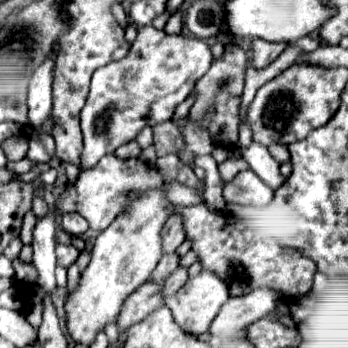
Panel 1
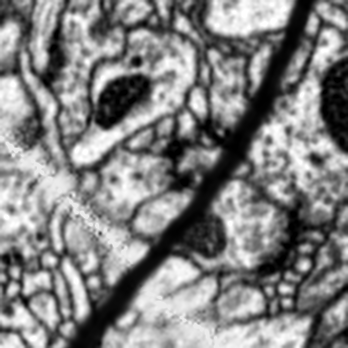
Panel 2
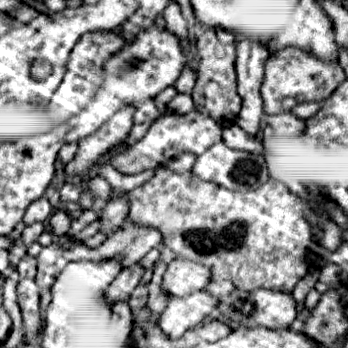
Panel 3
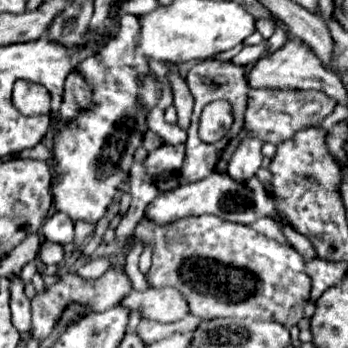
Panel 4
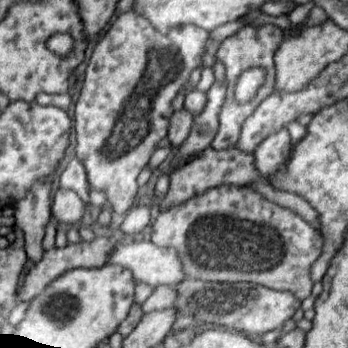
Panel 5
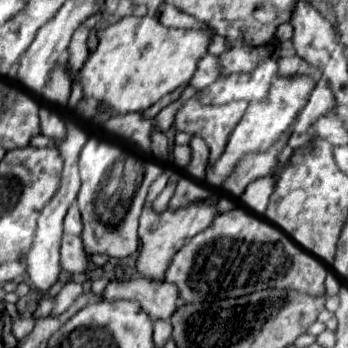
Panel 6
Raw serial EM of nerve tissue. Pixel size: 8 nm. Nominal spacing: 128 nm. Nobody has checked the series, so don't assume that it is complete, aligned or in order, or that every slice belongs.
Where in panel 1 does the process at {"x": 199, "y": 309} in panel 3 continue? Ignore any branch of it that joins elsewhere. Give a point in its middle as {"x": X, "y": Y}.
{"x": 240, "y": 312}

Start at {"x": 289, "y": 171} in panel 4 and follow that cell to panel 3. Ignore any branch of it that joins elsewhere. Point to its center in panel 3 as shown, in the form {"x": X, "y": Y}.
{"x": 286, "y": 126}

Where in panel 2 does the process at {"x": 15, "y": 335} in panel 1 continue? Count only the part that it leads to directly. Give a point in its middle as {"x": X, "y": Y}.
{"x": 17, "y": 316}

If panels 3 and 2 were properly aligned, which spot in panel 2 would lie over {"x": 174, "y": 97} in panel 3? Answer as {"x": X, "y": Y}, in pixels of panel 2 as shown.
{"x": 185, "y": 120}

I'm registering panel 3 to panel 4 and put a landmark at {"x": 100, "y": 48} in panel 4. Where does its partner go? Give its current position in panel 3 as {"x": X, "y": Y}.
{"x": 108, "y": 19}

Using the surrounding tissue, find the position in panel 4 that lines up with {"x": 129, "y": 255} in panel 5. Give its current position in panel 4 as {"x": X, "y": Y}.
{"x": 114, "y": 300}

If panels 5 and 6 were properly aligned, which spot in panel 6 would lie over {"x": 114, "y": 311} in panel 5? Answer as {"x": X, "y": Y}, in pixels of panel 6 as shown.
{"x": 139, "y": 345}

